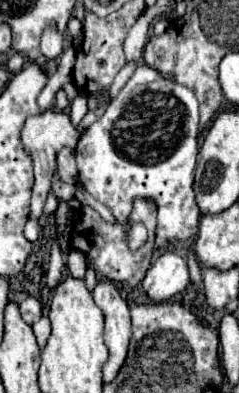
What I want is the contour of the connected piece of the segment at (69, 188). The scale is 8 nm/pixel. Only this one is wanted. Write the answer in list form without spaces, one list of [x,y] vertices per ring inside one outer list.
[[[54,172],[54,178],[52,178],[52,192],[56,194],[58,200],[68,202],[68,200],[74,196],[76,186],[74,186],[74,184],[64,184],[64,182],[60,180],[60,176],[58,176],[58,172]]]

